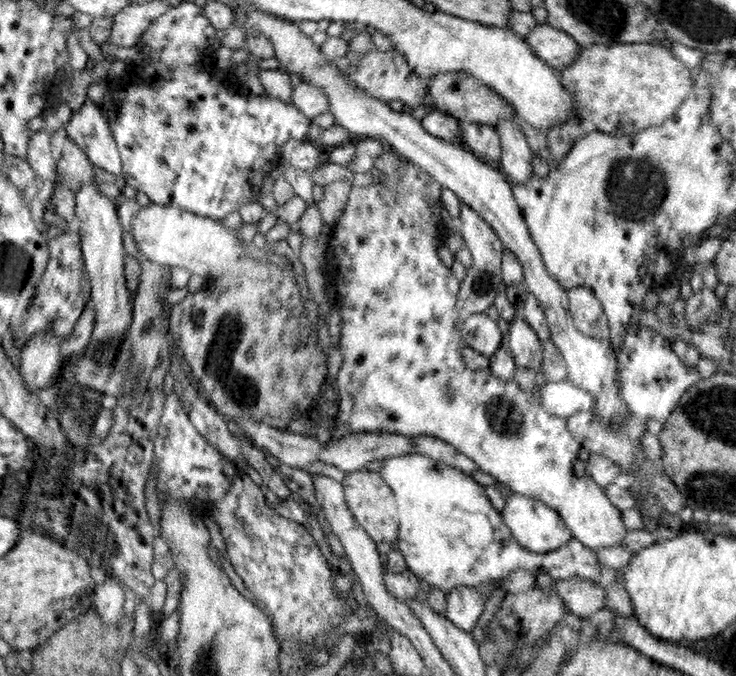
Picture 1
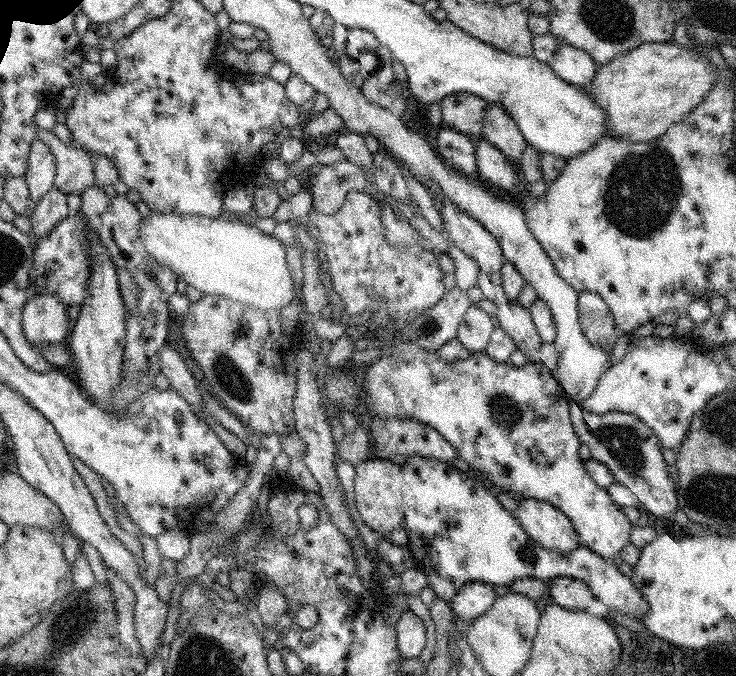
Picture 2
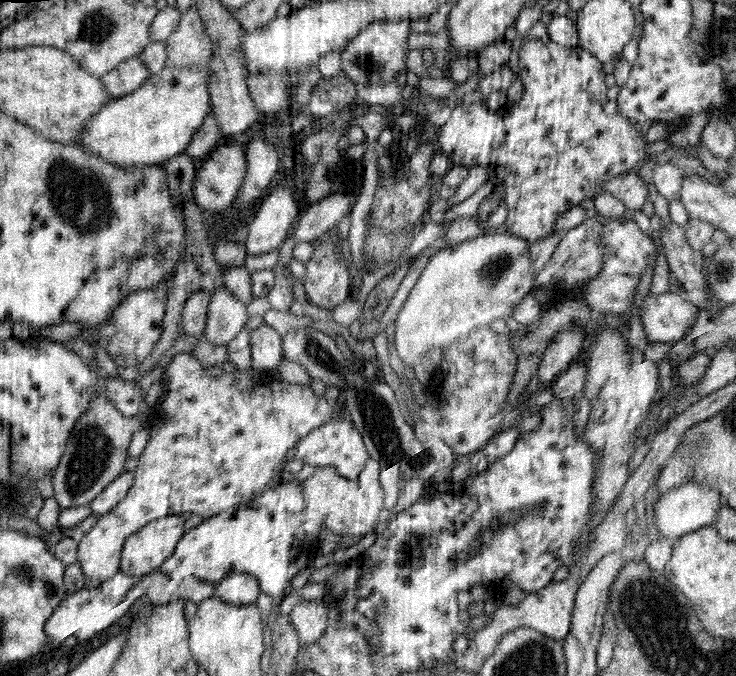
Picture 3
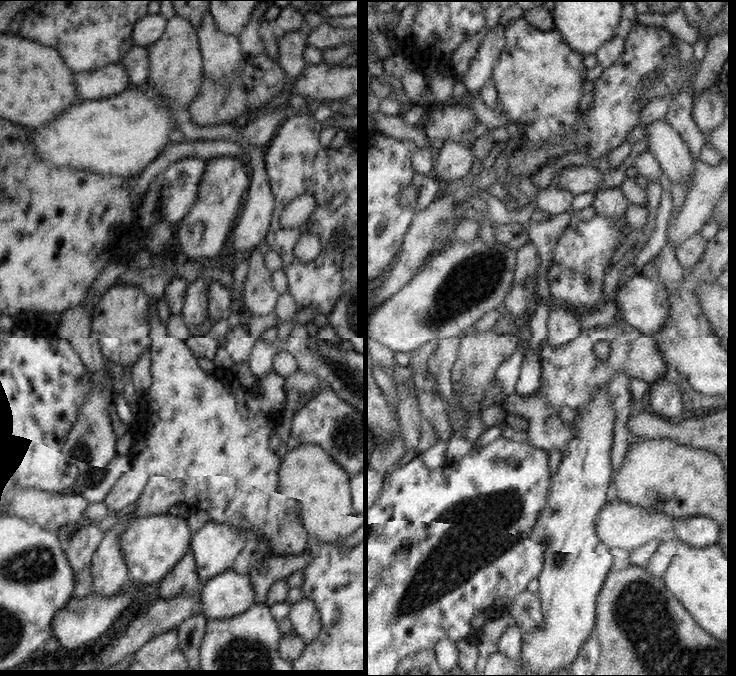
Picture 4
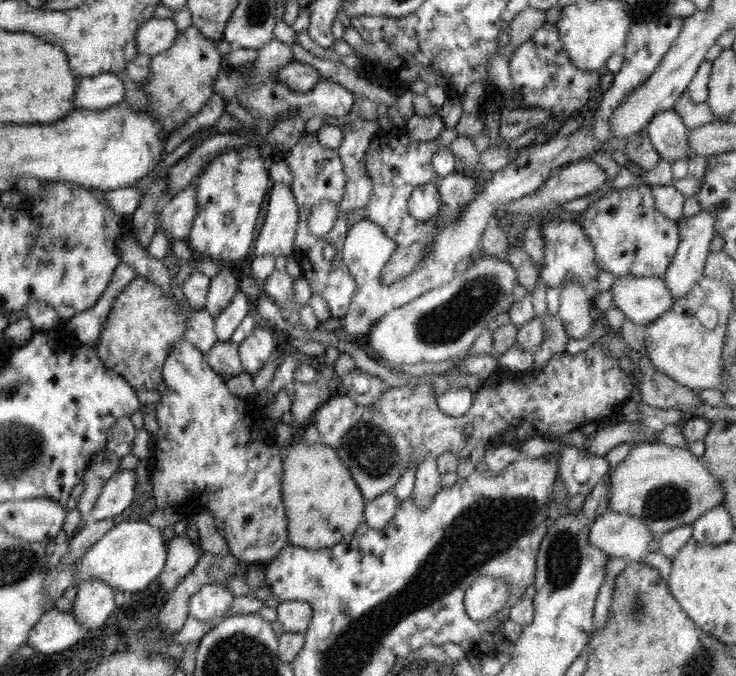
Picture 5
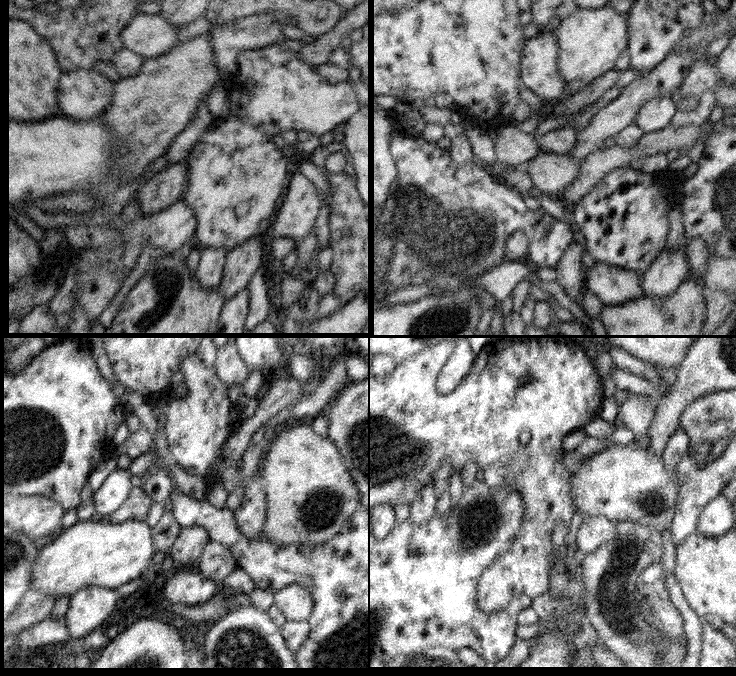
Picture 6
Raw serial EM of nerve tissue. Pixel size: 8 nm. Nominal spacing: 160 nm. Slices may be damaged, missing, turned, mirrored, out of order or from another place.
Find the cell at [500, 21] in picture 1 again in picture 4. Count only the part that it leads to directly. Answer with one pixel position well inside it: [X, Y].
[175, 71]

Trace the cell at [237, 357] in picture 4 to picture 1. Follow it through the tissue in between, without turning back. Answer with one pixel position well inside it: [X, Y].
[479, 332]

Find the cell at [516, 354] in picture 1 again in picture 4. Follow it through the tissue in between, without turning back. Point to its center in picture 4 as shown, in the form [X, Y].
[195, 309]

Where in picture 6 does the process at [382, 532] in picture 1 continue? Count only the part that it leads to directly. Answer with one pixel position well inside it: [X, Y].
[309, 495]

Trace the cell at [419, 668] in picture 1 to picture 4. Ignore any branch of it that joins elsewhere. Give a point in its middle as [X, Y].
[306, 622]

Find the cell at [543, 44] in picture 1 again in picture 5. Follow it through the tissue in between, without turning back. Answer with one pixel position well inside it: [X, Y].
[102, 92]

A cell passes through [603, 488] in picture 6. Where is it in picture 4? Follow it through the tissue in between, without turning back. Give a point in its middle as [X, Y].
[660, 474]

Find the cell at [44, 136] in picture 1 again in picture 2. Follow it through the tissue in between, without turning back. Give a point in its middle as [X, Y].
[39, 175]

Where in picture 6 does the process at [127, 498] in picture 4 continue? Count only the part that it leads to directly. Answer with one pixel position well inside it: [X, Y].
[118, 488]

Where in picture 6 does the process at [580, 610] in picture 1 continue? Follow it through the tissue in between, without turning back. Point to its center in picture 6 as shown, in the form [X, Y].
[187, 549]

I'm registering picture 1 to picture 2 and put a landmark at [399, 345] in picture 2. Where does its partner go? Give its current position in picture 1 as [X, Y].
[403, 351]

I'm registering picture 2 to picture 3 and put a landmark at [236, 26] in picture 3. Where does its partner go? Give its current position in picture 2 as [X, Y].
[486, 35]

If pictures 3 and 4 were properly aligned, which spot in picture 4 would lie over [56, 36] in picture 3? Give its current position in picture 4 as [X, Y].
[57, 26]

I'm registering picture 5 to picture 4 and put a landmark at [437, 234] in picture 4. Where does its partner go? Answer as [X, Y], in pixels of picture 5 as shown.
[455, 234]

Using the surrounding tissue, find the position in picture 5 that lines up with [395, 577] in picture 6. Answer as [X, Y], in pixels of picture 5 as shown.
[392, 585]

